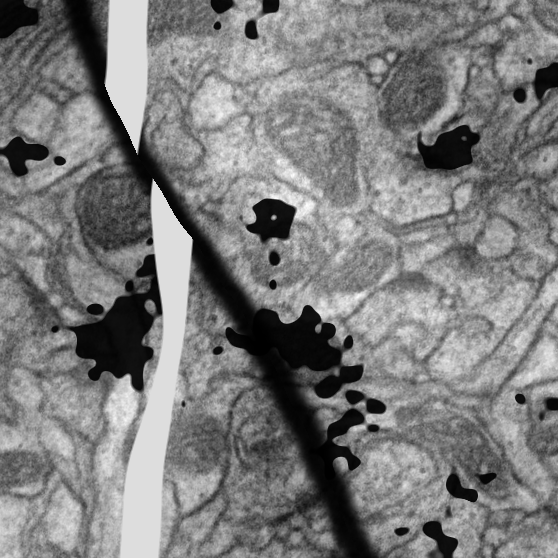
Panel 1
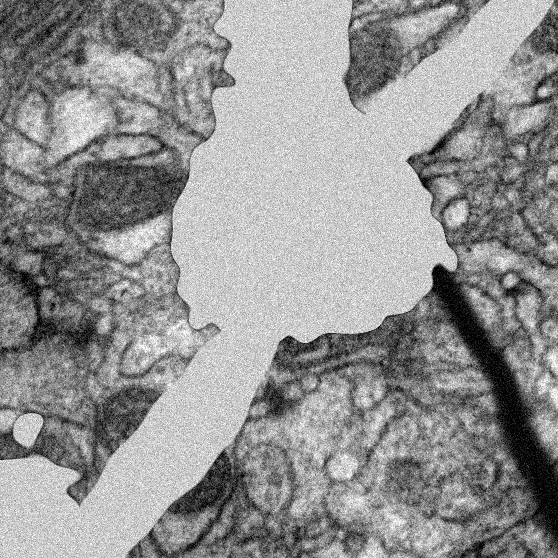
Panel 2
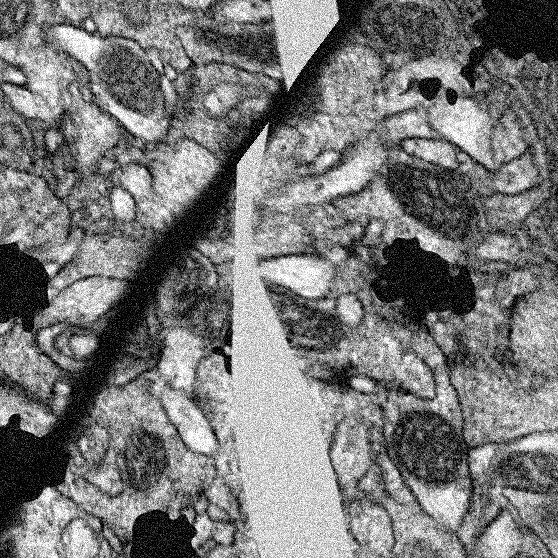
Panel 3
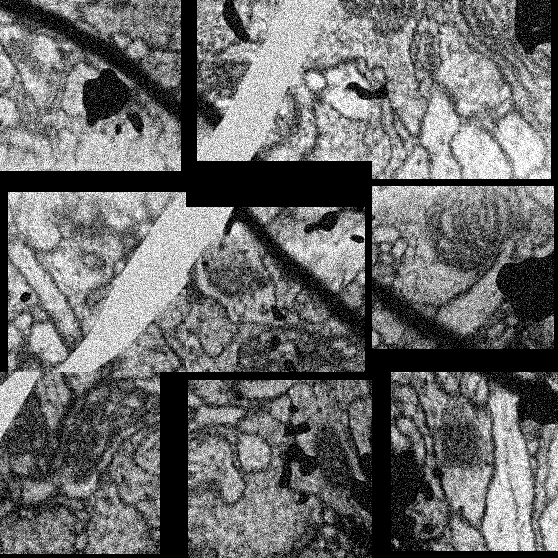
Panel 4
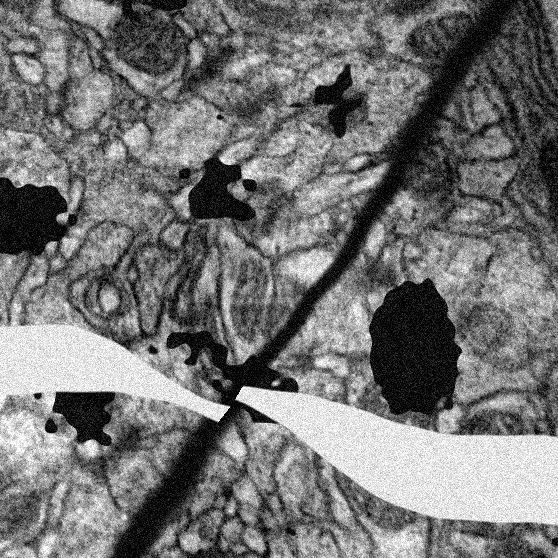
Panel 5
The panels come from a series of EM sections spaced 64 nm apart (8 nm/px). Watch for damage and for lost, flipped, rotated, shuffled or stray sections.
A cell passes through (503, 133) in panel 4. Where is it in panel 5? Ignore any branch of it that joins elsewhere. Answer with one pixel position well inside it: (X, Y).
(478, 111)

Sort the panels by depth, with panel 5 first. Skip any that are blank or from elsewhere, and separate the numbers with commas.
5, 3, 2, 1, 4

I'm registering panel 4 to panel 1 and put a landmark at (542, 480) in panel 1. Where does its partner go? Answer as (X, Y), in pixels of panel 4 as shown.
(29, 476)

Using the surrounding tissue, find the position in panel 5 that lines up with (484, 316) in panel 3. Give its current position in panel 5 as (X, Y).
(456, 275)

